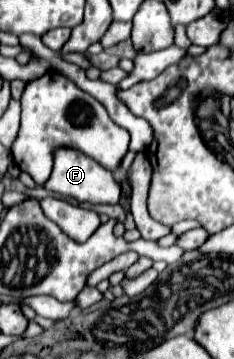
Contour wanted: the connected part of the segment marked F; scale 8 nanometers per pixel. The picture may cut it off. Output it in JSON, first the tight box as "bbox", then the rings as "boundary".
{"bbox":[44,146,120,204],"boundary":[[[58,146],[54,154],[54,170],[48,182],[44,184],[50,192],[76,198],[78,202],[90,202],[90,204],[116,204],[120,200],[120,184],[112,172],[96,164],[86,154],[80,154],[80,150],[68,150],[68,146]]]}

